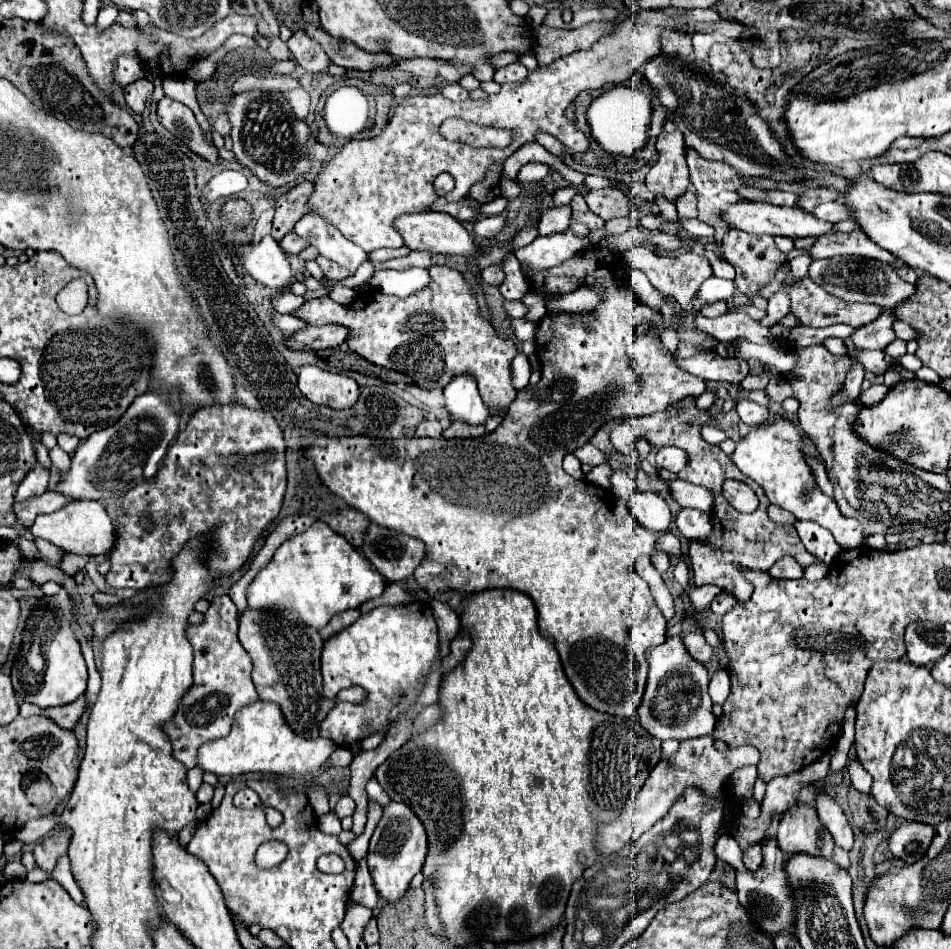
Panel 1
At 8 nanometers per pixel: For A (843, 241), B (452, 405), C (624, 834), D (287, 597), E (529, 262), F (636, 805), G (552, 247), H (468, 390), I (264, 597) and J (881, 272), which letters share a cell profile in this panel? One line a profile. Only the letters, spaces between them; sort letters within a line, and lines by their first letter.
A
B H
C F
D I
E G
J

